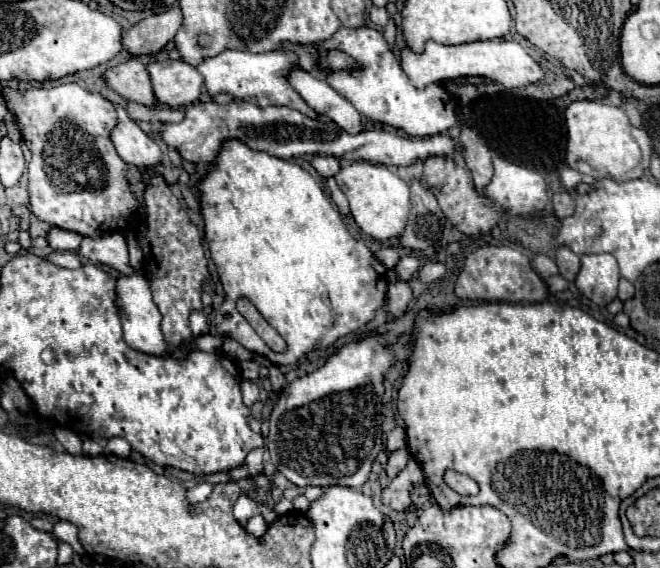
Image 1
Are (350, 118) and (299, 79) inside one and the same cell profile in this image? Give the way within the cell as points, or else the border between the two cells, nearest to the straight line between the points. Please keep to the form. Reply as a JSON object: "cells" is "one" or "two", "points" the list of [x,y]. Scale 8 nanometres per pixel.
{"cells":"one","points":[[342,106]]}

